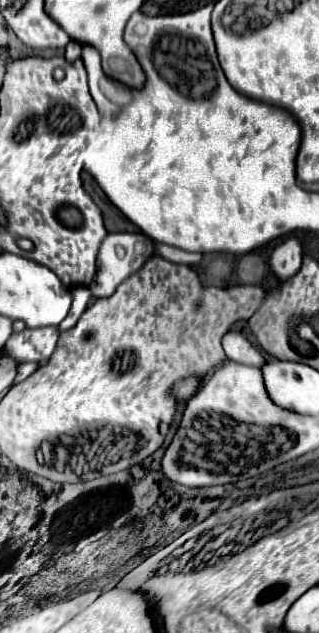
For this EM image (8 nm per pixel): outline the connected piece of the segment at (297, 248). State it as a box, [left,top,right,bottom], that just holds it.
[271,237,303,279]

